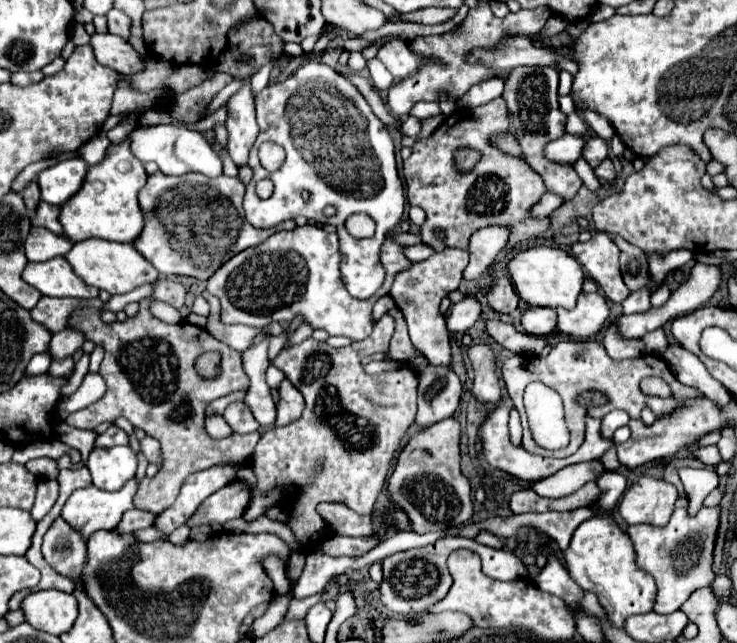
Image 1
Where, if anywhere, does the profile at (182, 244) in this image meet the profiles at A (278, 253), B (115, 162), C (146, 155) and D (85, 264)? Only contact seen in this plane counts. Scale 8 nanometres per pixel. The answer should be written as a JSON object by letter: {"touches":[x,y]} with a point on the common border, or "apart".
{"A":{"touches":[248,248]},"B":{"touches":[141,209]},"C":{"touches":[189,172]},"D":{"touches":[147,259]}}

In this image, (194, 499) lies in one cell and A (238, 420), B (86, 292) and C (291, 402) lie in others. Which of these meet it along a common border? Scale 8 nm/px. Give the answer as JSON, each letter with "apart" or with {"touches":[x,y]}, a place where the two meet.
{"A":"apart","B":"apart","C":"apart"}

